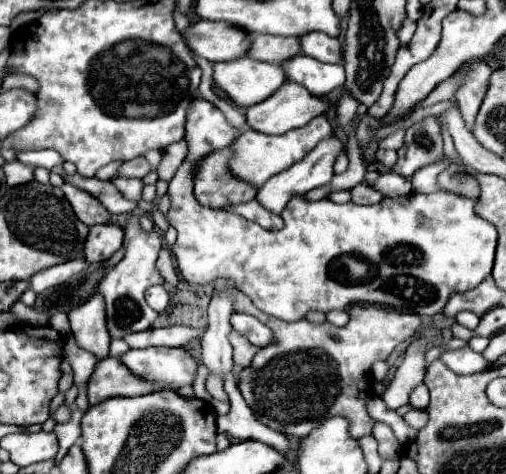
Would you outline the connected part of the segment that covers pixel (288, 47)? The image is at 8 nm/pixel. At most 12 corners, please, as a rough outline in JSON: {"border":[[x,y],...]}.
{"border":[[253,35],[247,55],[281,63],[299,55],[297,37]]}

